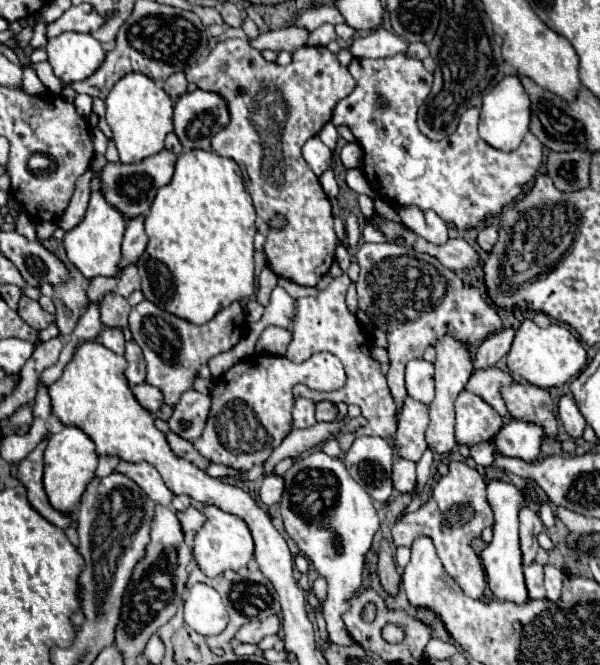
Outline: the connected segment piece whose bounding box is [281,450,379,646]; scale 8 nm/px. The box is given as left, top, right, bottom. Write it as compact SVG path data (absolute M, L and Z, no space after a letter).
M313 450L285 472L281 518L291 540L327 580L323 618L327 622L329 642L339 646L353 644L355 640L351 640L351 634L347 632L341 616L347 612L347 608L351 608L351 596L363 588L365 554L369 552L373 534L379 528L379 518L371 496L349 476L345 464L339 458L331 458L321 450Z

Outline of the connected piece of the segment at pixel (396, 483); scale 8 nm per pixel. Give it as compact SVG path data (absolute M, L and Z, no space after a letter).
M397 458L393 462L393 474L391 474L391 478L393 478L393 488L397 488L399 492L413 492L415 490L415 482L417 482L415 462Z

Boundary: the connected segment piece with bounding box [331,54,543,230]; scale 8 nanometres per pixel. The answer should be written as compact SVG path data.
M405 54L381 60L353 58L347 70L357 84L347 98L339 100L337 108L333 110L331 122L335 126L345 124L351 128L359 146L363 148L363 172L369 184L383 200L391 202L393 206L397 202L397 206L401 208L417 206L423 212L433 210L443 222L447 222L449 226L453 224L459 230L479 228L487 222L487 218L497 216L507 204L515 202L517 196L523 192L523 186L535 178L543 162L543 144L539 144L539 138L527 132L519 148L511 152L495 150L477 134L479 108L467 108L467 112L461 116L457 130L447 136L447 140L429 140L427 136L423 136L423 132L419 132L418 110L425 103L433 85L433 74L427 72L419 60L407 58Z

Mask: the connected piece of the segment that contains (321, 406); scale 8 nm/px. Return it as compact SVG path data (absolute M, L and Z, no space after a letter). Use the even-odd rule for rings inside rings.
M319 402L315 406L315 418L317 422L331 422L337 416L337 406L331 402Z

